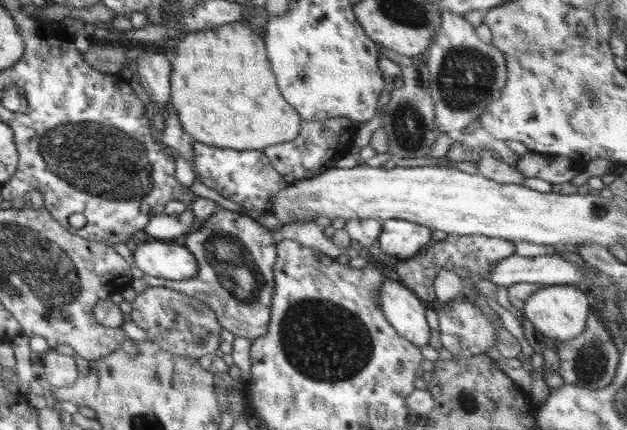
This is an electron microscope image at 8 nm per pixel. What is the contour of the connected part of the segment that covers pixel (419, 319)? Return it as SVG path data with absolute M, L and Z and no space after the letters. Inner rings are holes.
M391 275L382 285L380 305L387 324L401 337L418 348L429 345L431 328L426 321L427 304Z

